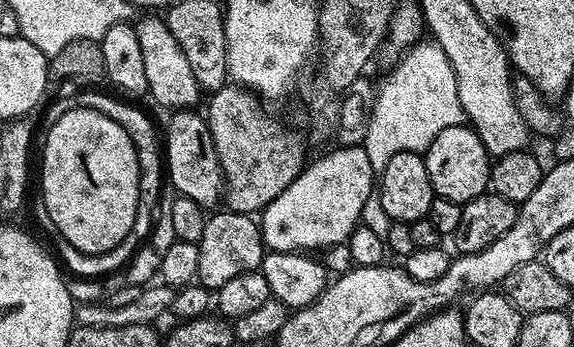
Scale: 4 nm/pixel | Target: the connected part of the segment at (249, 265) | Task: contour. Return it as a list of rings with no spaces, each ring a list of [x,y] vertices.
[[[221,211],[207,216],[204,235],[197,243],[200,251],[200,267],[196,278],[197,284],[206,289],[216,291],[228,283],[228,279],[236,279],[236,275],[253,273],[262,268],[262,231],[259,222],[249,213],[232,213]]]

